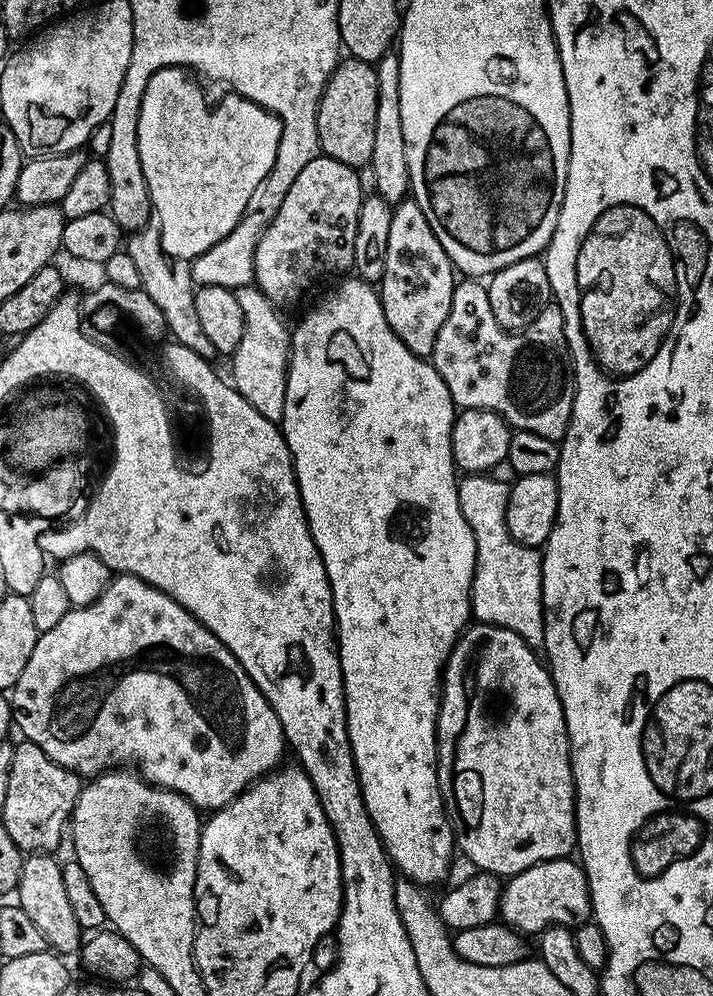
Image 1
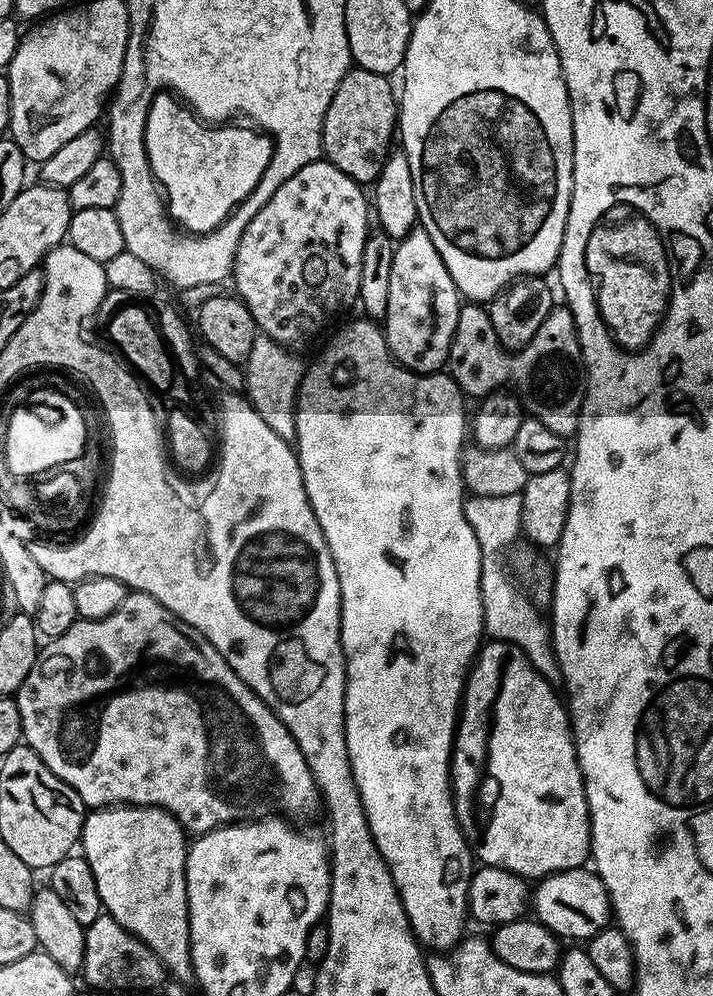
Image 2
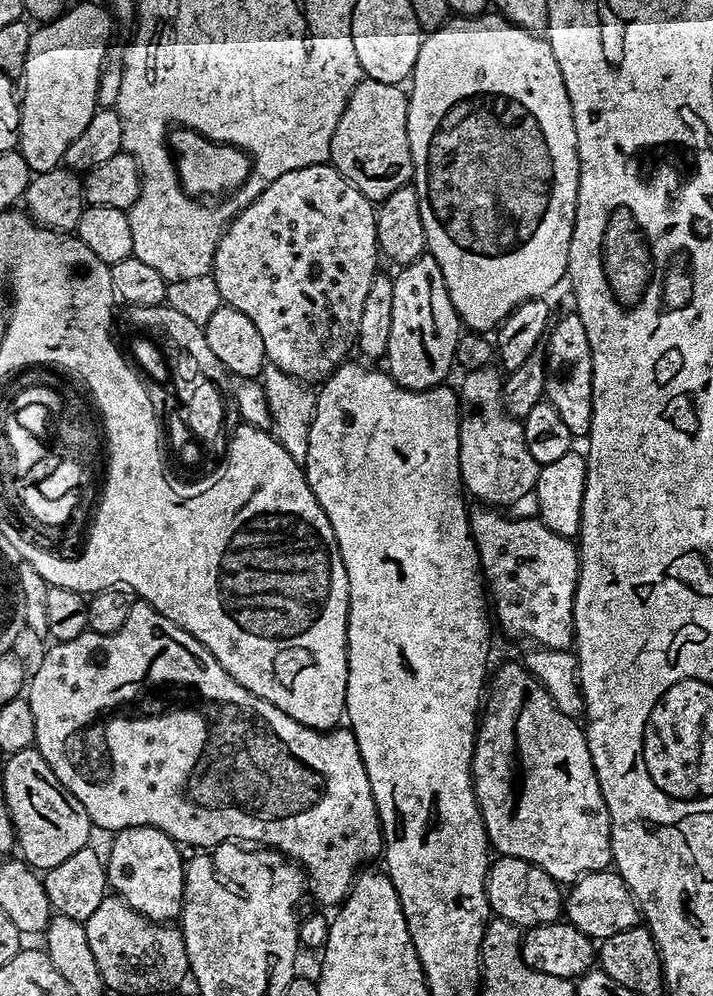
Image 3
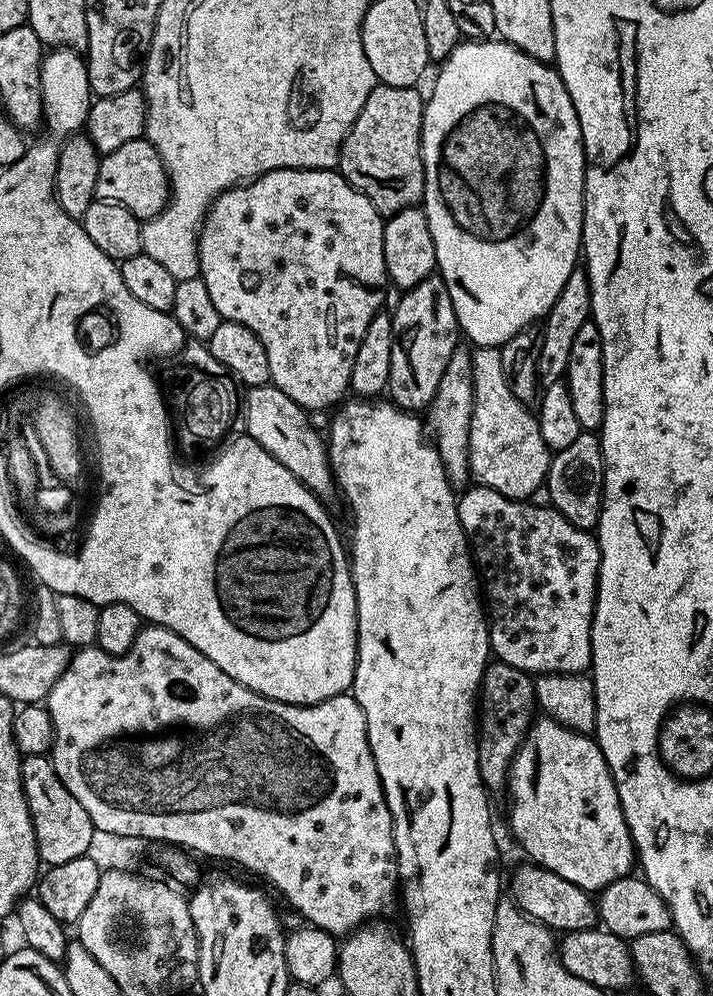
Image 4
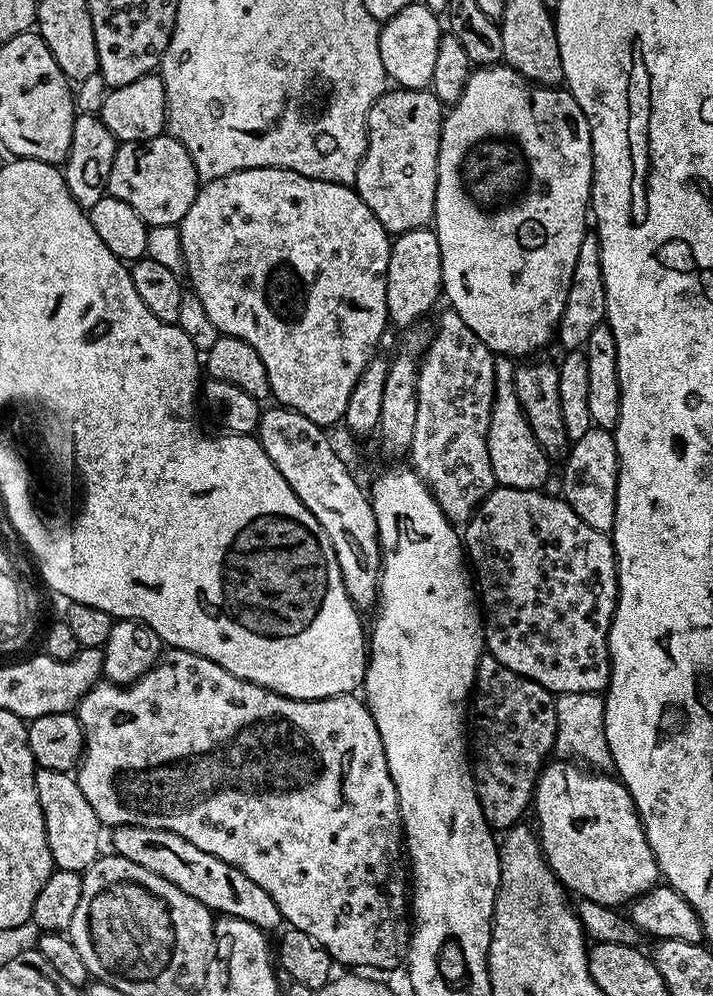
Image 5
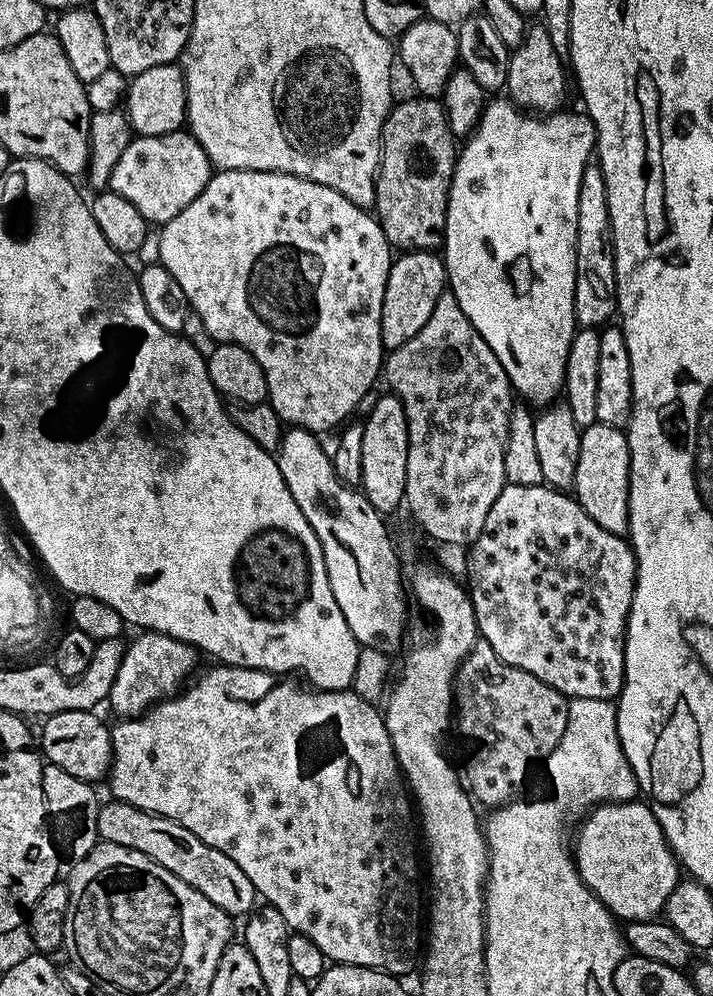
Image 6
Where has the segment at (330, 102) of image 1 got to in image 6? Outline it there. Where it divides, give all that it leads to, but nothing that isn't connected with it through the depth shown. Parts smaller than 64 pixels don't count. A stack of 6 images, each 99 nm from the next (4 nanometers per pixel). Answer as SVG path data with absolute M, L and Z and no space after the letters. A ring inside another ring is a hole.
M423 94L415 98L417 100L404 100L401 104L399 101L389 112L384 123L380 146L380 170L376 173L374 212L393 249L404 252L436 252L444 242L448 191L456 169L458 144L452 135L452 127L448 125L443 103Z

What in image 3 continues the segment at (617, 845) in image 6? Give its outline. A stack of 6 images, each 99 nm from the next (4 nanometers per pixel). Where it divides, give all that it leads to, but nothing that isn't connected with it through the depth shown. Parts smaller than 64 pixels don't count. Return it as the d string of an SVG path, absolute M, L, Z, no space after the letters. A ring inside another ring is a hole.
M523 663L504 664L496 672L496 677L491 677L490 687L486 692L486 703L482 708L482 719L476 729L476 749L472 752L472 783L476 790L476 801L482 814L484 829L488 835L489 845L499 855L522 858L550 874L558 882L575 882L580 877L591 872L605 871L612 864L612 839L610 838L610 814L606 810L606 802L602 798L602 790L598 786L598 778L594 770L594 762L590 758L588 738L581 721L576 716L567 716L554 706L550 694L536 678L529 674Z

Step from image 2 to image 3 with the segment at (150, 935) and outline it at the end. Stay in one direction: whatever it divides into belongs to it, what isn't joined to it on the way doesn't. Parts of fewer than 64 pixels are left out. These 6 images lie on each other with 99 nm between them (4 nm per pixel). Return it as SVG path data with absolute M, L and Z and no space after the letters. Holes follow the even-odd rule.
M123 828L111 837L112 849L106 852L106 871L111 891L125 900L135 912L146 918L161 922L172 922L180 915L184 906L184 869L185 857L180 857L181 845L172 840L160 828Z

